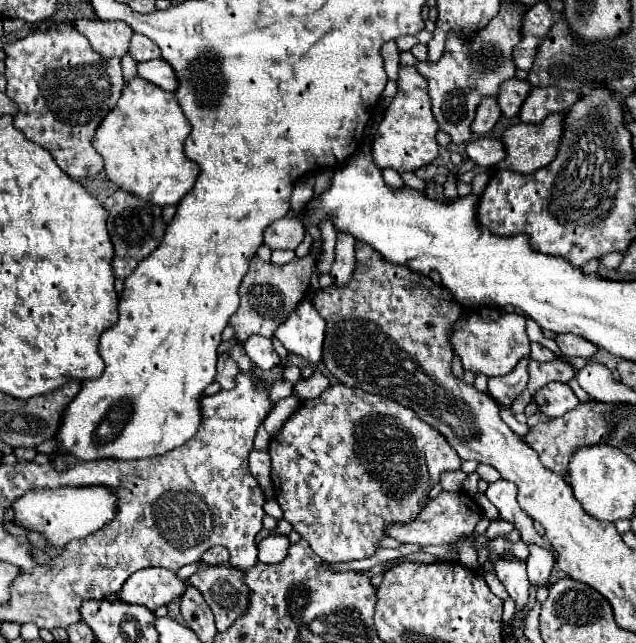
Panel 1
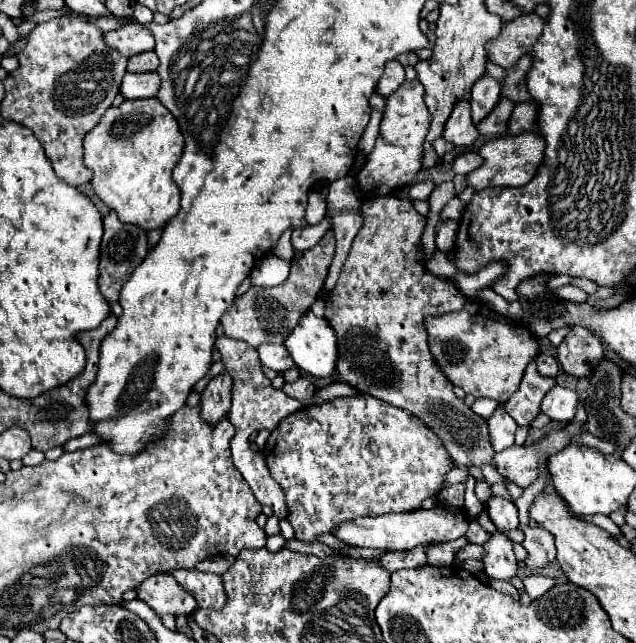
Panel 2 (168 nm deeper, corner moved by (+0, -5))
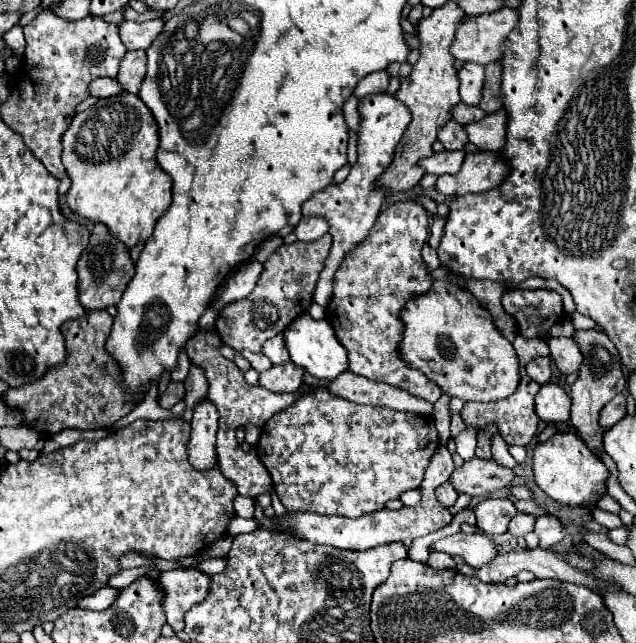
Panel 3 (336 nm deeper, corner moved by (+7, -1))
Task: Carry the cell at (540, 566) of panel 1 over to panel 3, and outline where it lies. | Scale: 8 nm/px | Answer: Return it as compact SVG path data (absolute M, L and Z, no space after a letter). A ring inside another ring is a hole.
M553 515L537 517L533 531L535 531L535 535L539 537L539 547L545 547L545 549L549 549L555 541L561 541L561 539L565 537L563 525L561 525L559 519L553 517Z

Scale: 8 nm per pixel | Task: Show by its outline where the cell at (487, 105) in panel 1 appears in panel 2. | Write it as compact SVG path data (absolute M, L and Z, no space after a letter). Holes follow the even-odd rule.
M482 75L472 87L472 97L470 97L472 121L478 123L480 119L484 119L496 107L498 101L500 101L500 83L490 75Z

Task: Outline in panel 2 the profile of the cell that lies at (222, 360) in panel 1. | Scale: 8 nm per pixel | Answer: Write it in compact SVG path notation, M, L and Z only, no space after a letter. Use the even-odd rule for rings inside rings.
M222 371L218 377L214 377L208 387L200 393L200 417L208 425L216 425L222 417L230 411L230 389L232 389L232 377Z

